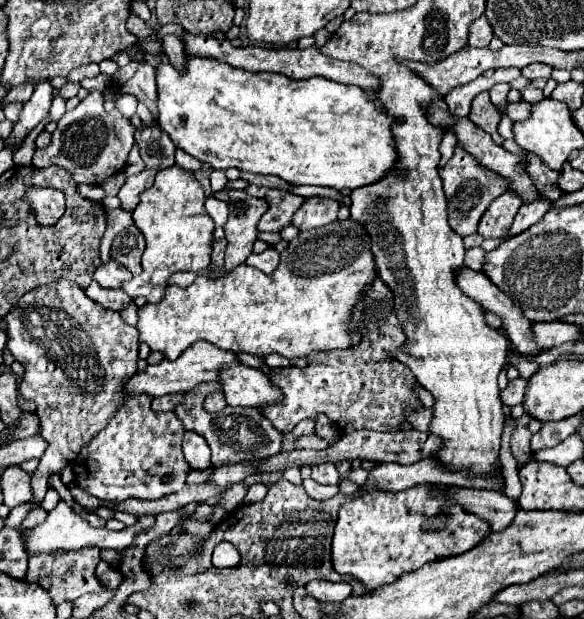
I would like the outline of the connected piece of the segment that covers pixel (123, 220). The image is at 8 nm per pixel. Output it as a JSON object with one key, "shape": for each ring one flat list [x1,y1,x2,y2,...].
{"shape":[[122,208,108,212,108,228,106,228,106,232,104,232,102,246,100,246,100,258,102,258,102,262,108,262,108,260,110,260,110,244,112,244,112,240,114,240,114,236,116,236,120,230,128,228,130,224,132,224,132,214,130,214,130,212,126,212,126,210,122,210]]}

